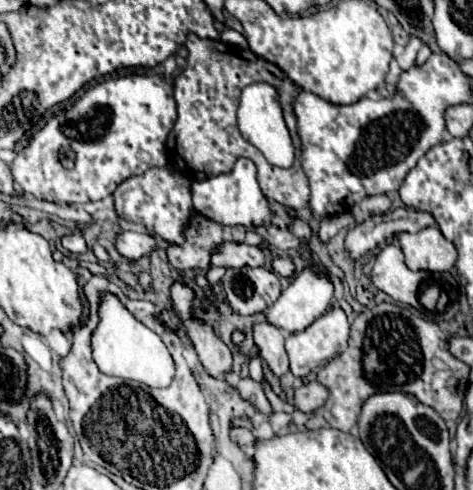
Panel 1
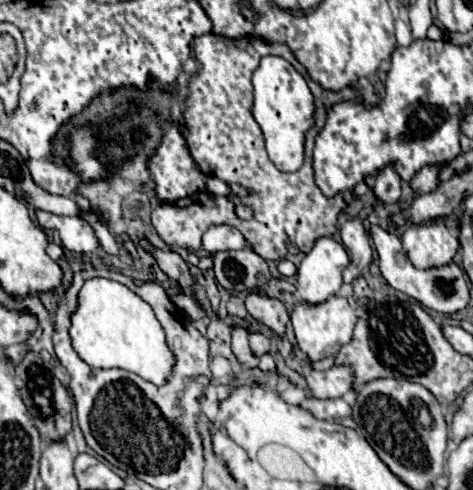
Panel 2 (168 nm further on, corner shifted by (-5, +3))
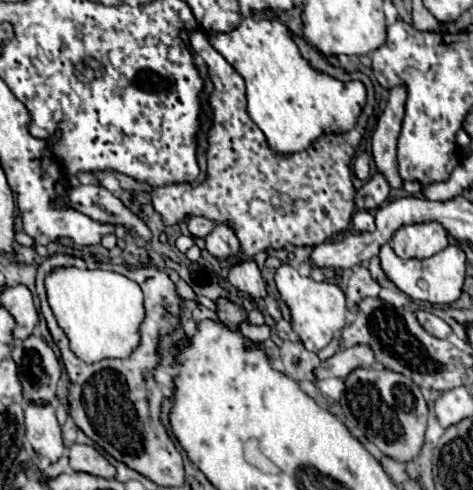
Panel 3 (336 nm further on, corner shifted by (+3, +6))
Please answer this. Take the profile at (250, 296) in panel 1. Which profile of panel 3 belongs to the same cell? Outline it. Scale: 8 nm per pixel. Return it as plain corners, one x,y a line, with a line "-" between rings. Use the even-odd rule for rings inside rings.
216,224
214,232
206,236
206,250
218,260
236,260
240,254
240,242
230,226

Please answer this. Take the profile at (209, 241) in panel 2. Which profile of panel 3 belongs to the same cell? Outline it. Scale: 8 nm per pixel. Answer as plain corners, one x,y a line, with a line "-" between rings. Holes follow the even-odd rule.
202,216
188,218
188,230
194,238
206,238
212,232
212,226
214,226
214,222
208,218
202,218

